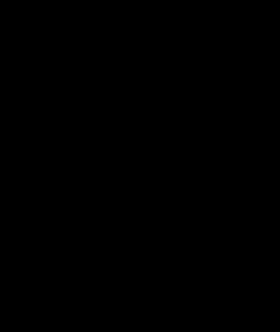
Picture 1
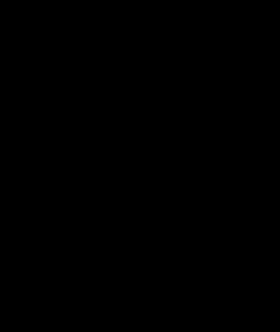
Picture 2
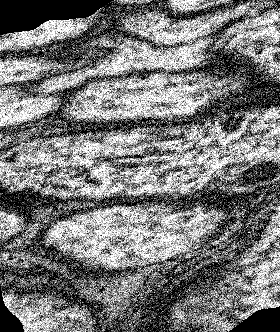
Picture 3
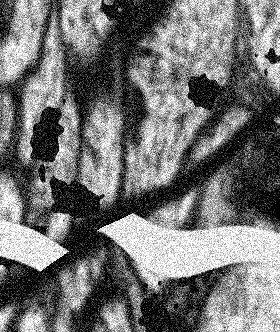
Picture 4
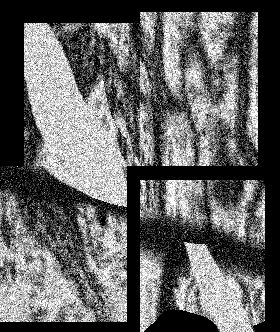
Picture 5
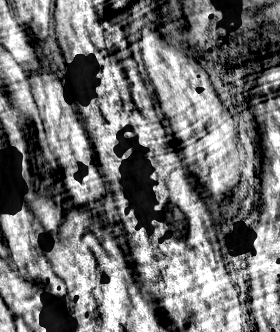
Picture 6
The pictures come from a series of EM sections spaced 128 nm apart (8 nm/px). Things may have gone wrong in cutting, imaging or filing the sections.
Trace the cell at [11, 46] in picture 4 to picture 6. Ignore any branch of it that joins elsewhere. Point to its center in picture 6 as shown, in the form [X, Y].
[31, 302]

